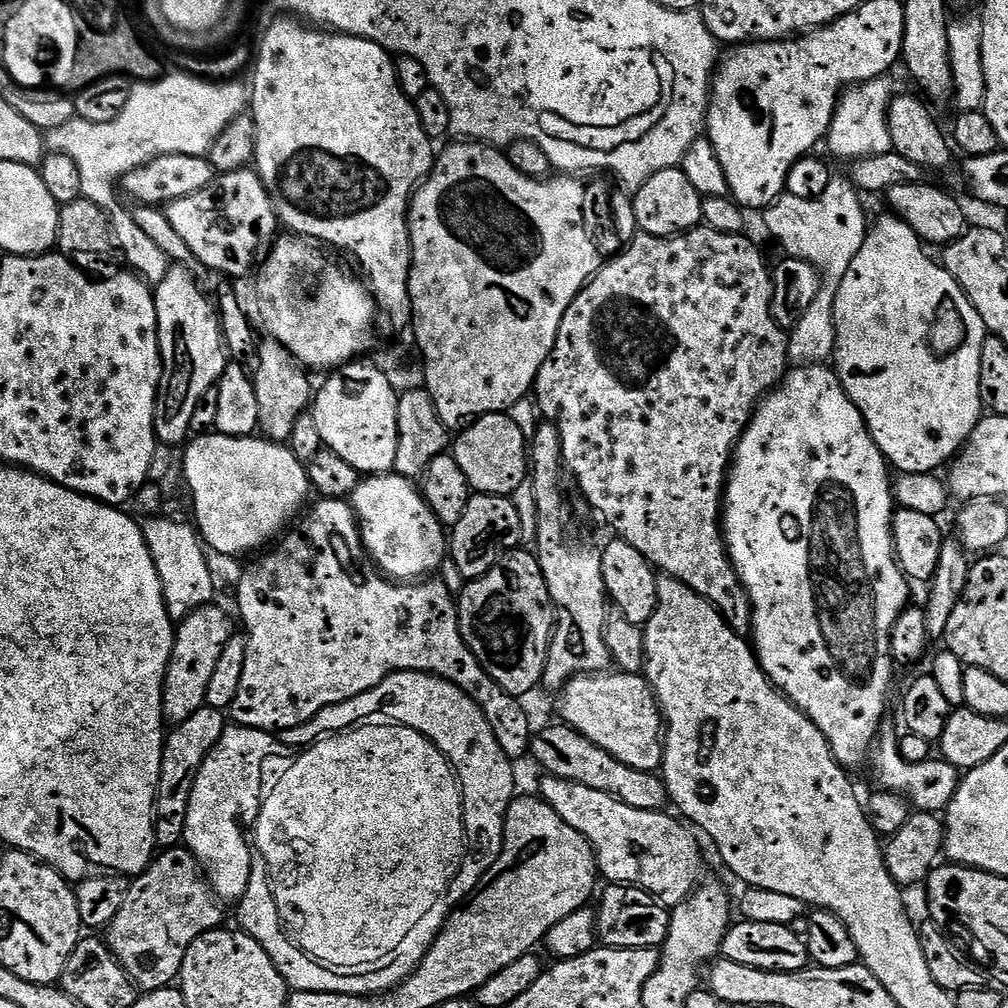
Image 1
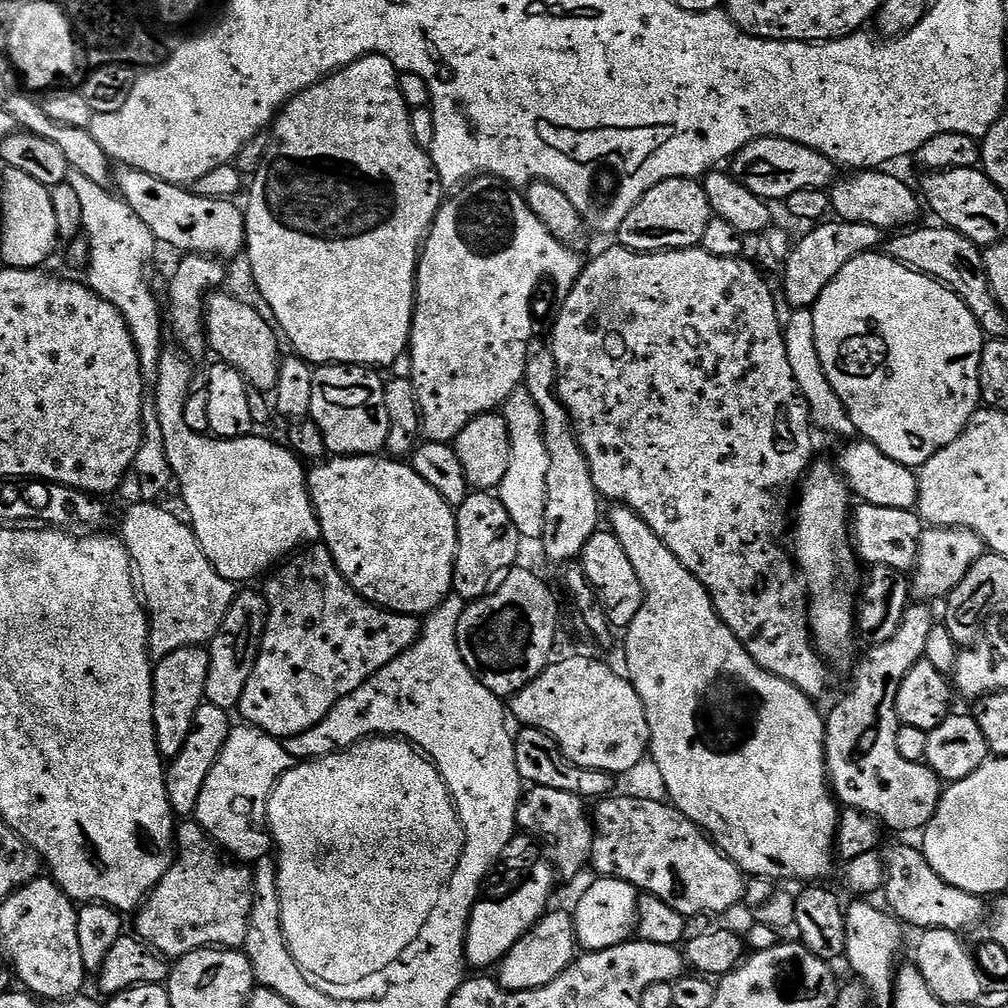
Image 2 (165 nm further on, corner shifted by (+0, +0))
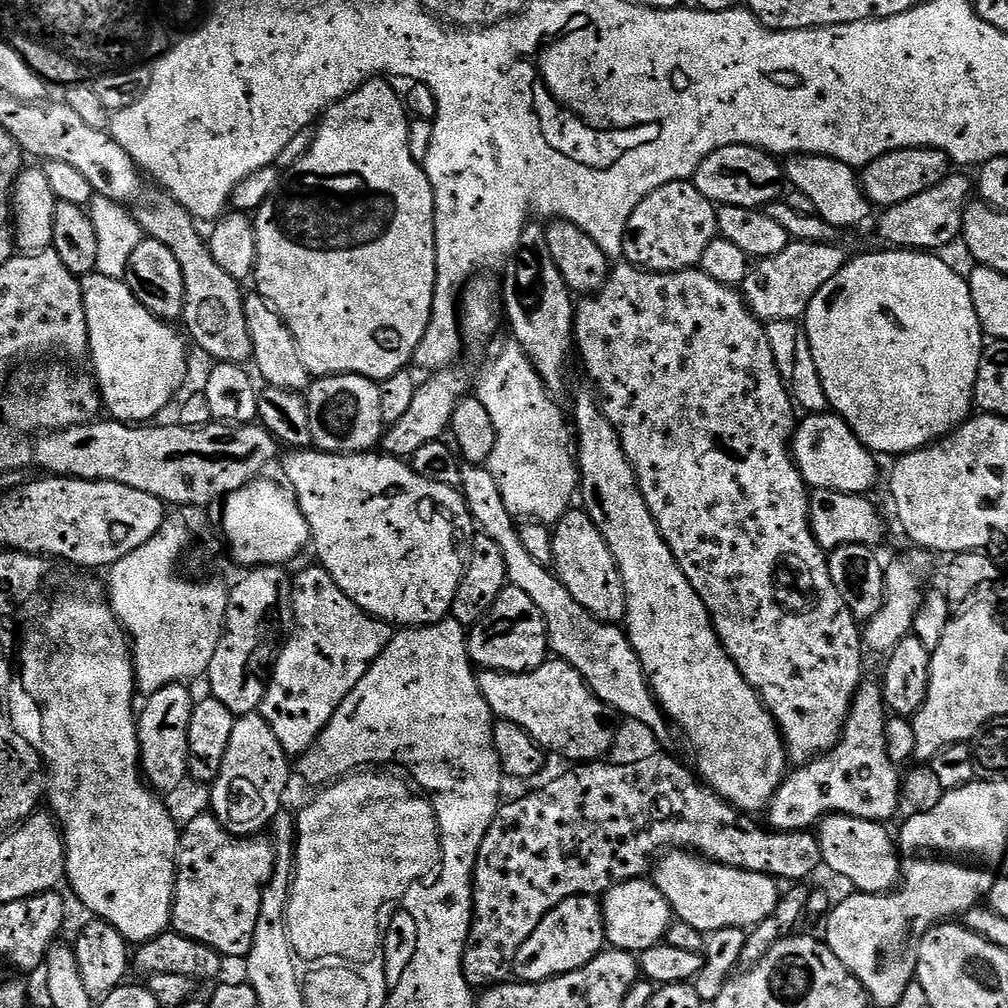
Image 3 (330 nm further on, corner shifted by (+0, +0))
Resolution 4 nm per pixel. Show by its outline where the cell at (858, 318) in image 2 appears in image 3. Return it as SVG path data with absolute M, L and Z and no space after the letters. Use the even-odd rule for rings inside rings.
M884 250L888 252L868 252L865 256L853 255L848 263L844 265L842 270L838 270L838 274L834 274L834 278L830 278L830 282L826 282L826 286L822 286L822 290L818 290L818 294L814 294L814 298L810 302L810 306L804 311L802 317L802 332L808 338L810 346L810 354L814 354L814 366L818 366L818 378L822 378L822 386L826 390L826 398L828 399L831 411L835 415L842 417L850 427L854 430L854 434L867 448L872 449L873 453L889 452L892 458L899 458L906 452L917 452L920 448L926 448L936 443L937 440L944 439L945 436L956 431L965 420L969 419L974 412L974 397L976 394L976 379L978 378L978 366L980 359L984 353L986 337L984 331L980 329L978 322L978 314L974 310L974 302L970 298L970 286L967 279L963 275L959 276L950 265L944 260L939 260L939 255L931 252L914 252L911 250Z

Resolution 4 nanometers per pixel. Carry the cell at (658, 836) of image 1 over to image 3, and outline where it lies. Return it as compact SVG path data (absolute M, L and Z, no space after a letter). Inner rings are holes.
M687 850L669 851L655 865L654 883L671 906L675 919L705 934L727 928L753 929L771 916L782 895L781 889L776 889L778 884L773 877L741 868L727 868L725 864L715 864L713 860L705 860Z

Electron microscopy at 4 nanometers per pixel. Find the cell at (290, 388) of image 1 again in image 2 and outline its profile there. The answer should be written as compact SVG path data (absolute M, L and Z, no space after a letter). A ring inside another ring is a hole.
M220 290L207 297L204 306L204 331L210 334L211 351L213 348L220 355L217 357L221 361L237 368L249 385L256 387L262 394L268 394L278 382L282 351L280 352L281 341L278 339L277 329L270 323L269 317L261 312L251 308L246 301L239 300L236 296L227 296L224 290Z

